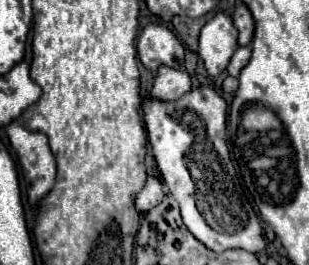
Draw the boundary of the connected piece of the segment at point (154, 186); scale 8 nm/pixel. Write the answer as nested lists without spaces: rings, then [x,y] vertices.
[[[150,176],[148,182],[146,182],[146,186],[142,188],[142,192],[136,196],[136,206],[138,206],[138,210],[148,212],[148,210],[154,208],[162,198],[164,198],[164,184],[162,184],[162,180]]]

